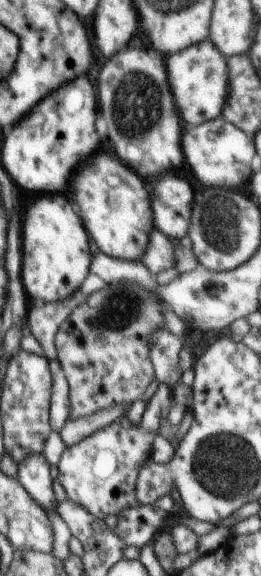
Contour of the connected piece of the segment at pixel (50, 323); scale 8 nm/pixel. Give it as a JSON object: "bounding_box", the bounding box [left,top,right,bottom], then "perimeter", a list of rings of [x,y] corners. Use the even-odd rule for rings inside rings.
{"bounding_box":[26,291,86,361],"perimeter":[[[79,291],[70,298],[60,302],[32,304],[27,312],[26,326],[36,340],[42,345],[44,356],[48,360],[58,361],[55,346],[55,334],[59,326],[69,318],[72,311],[85,300],[86,296]]]}

